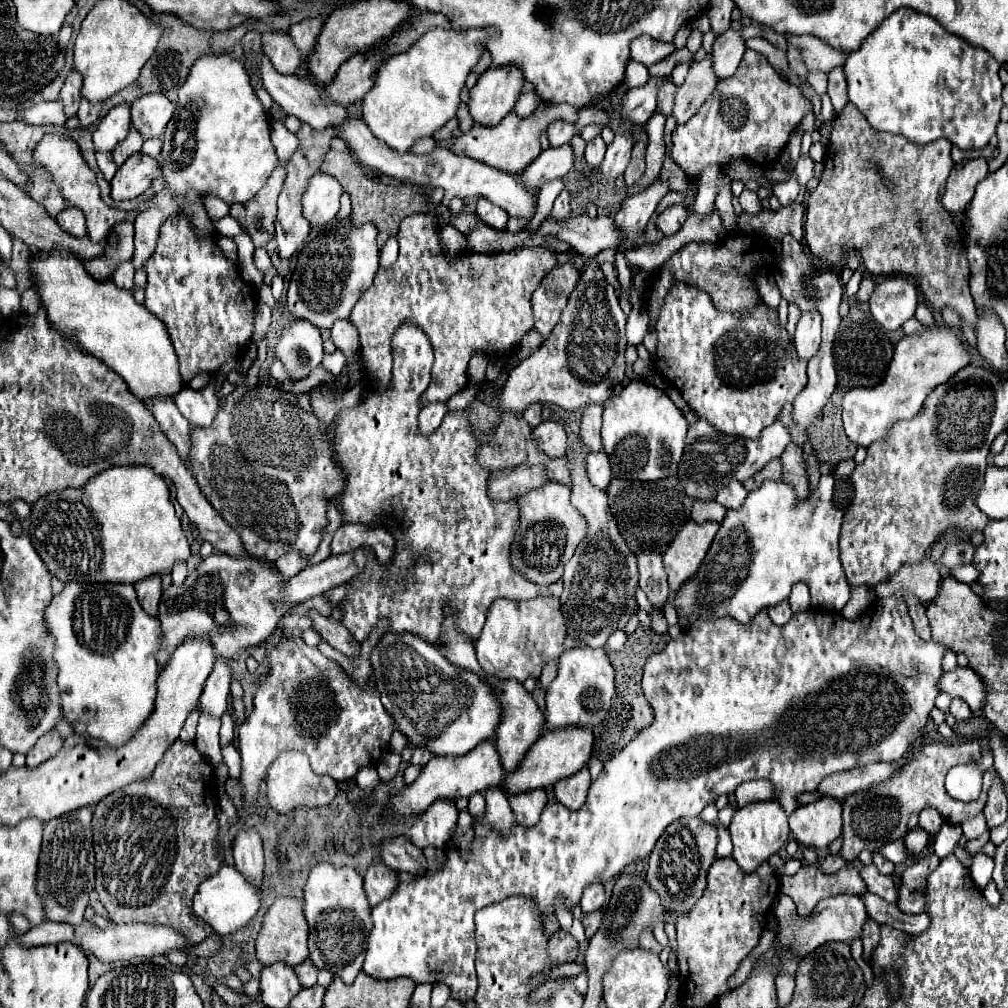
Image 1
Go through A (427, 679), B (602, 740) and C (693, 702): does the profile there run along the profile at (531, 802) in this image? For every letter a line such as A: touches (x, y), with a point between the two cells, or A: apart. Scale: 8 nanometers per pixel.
A: apart
B: apart
C: touches (537, 821)

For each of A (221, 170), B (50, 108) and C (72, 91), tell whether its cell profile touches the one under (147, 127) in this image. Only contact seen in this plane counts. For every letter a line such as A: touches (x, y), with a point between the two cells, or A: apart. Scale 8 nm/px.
A: touches (168, 120)
B: apart
C: apart

